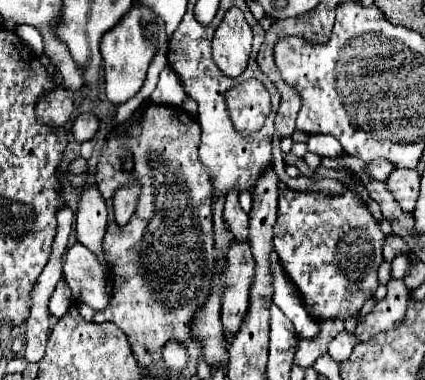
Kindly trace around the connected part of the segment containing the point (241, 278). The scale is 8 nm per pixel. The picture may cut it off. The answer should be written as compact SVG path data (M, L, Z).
M232 241L226 253L226 261L228 265L222 275L222 327L228 333L228 339L232 341L248 311L248 297L254 281L256 263L250 253L248 241Z

